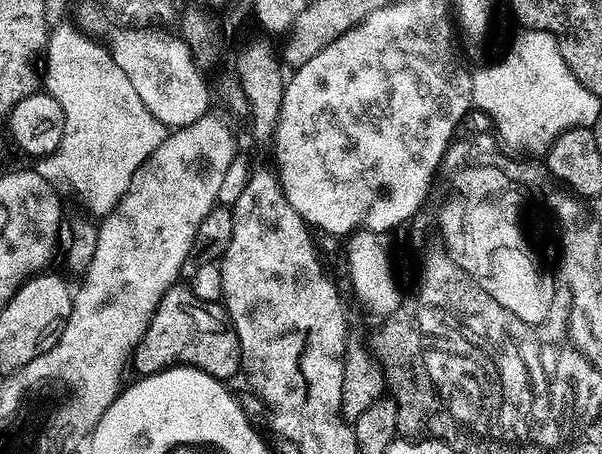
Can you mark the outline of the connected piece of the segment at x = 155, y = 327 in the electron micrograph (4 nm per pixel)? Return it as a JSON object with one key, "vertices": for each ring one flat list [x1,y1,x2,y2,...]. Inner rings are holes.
{"vertices":[[177,282,161,298,153,318,149,322,149,330,141,338,141,342,135,348,133,357,133,368,139,371,140,377,152,376,154,372,163,372,167,368,176,366,190,366,199,368,202,372,207,372,211,376,216,376,218,380,231,382,231,379,241,372,241,350,239,349,239,339,235,333,235,328,231,324,231,318,227,315,226,307,222,303,202,304,193,293,182,283]]}

